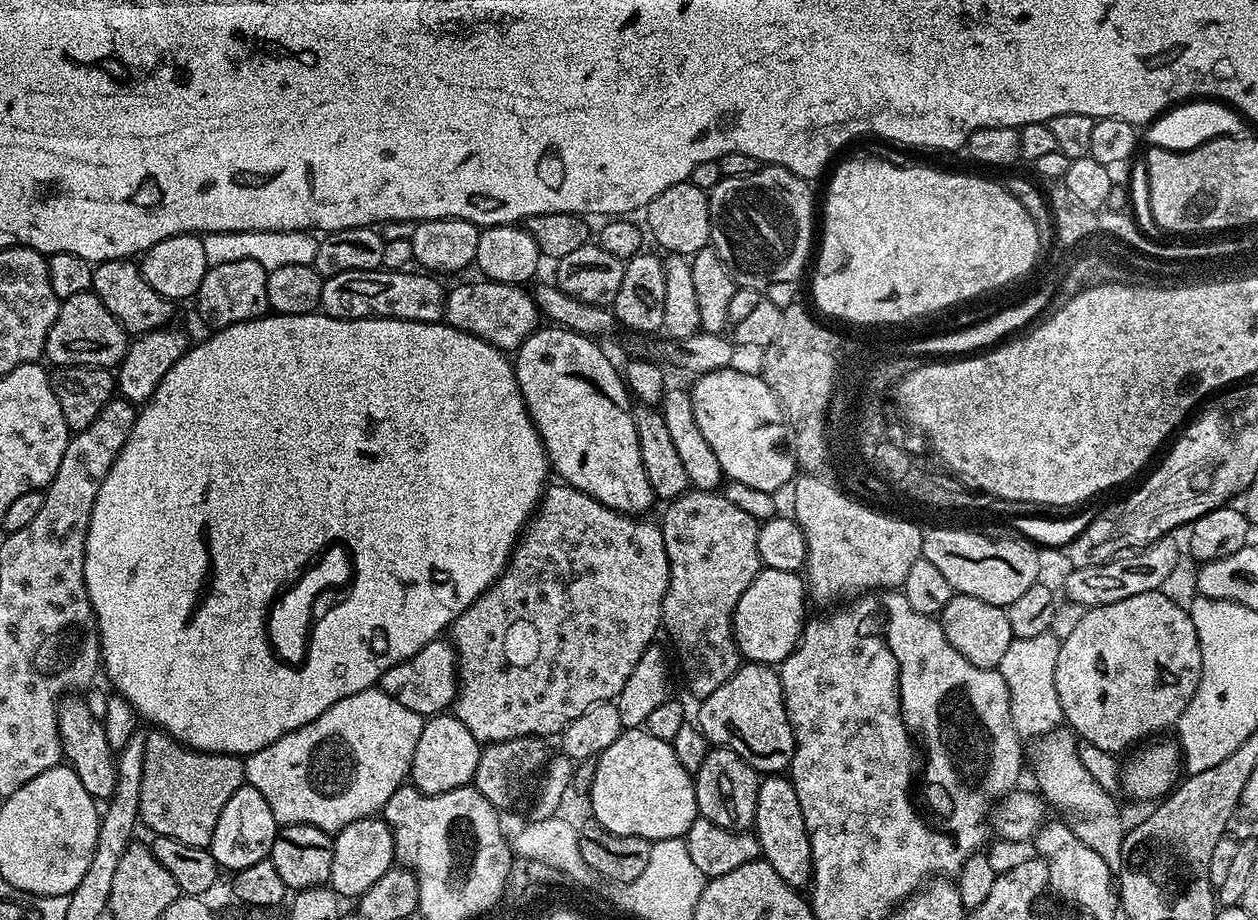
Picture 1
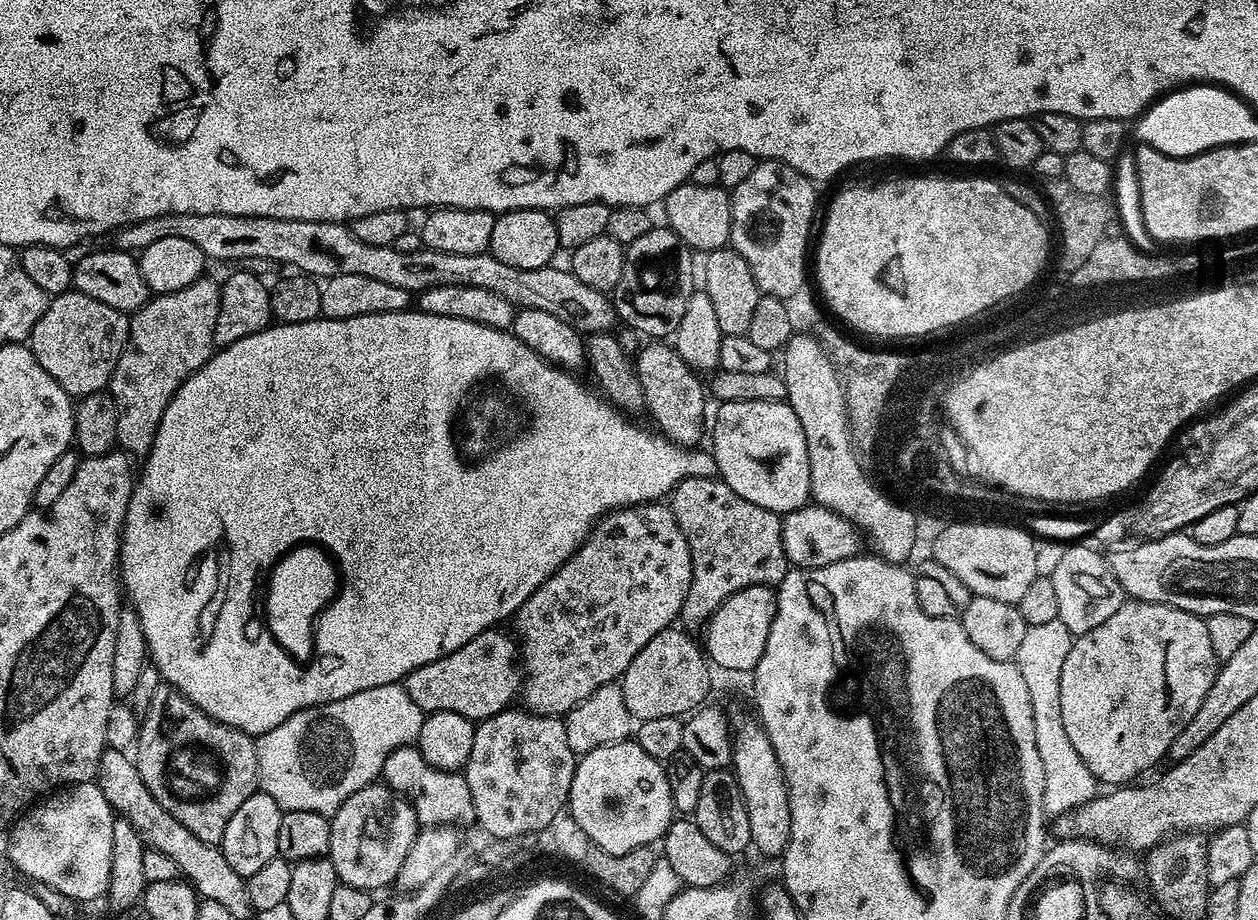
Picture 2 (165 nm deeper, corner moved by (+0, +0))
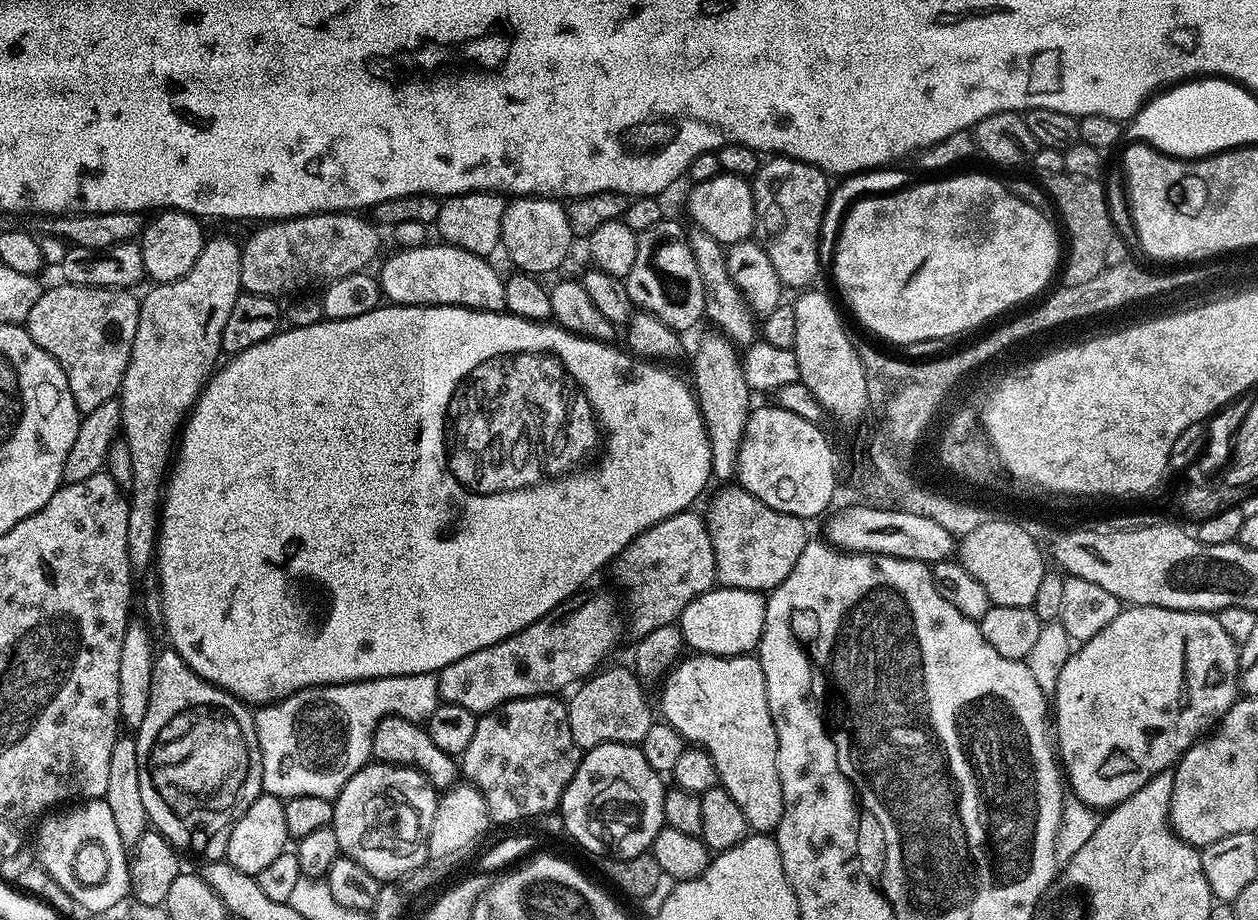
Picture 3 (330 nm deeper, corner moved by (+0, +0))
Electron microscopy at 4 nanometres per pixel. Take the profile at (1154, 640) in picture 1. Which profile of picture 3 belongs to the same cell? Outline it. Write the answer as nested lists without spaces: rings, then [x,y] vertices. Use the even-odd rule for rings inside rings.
[[[1145,604],[1125,607],[1114,618],[1114,622],[1110,622],[1110,626],[1098,630],[1098,634],[1094,634],[1094,638],[1083,641],[1071,653],[1058,676],[1057,688],[1054,693],[1054,744],[1058,749],[1058,760],[1062,765],[1062,772],[1066,777],[1066,784],[1071,795],[1073,792],[1072,796],[1077,801],[1091,809],[1109,810],[1116,804],[1121,804],[1126,798],[1130,798],[1130,794],[1142,790],[1142,786],[1146,786],[1146,782],[1150,782],[1159,772],[1169,771],[1184,755],[1184,751],[1192,747],[1209,730],[1215,729],[1220,719],[1236,703],[1242,692],[1240,687],[1241,671],[1238,641],[1230,638],[1230,634],[1226,634],[1226,630],[1222,630],[1219,615],[1210,612],[1187,612],[1173,608],[1159,608]]]

